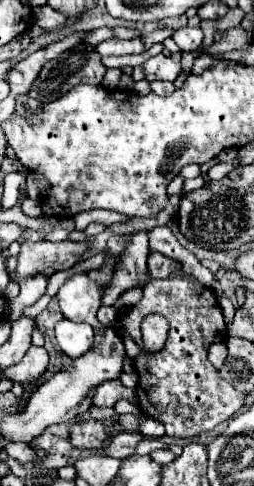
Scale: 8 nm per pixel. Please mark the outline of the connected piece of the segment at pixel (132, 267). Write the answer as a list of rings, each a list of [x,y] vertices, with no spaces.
[[[144,231],[132,233],[132,241],[128,243],[126,251],[118,257],[118,265],[112,273],[112,285],[104,295],[104,305],[112,305],[120,293],[132,287],[144,287],[148,277],[148,235]]]

